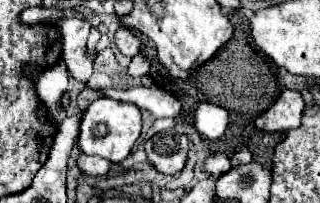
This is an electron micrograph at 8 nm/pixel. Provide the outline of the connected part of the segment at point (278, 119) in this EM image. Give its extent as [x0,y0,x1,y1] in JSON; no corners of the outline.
[256,90,304,132]

